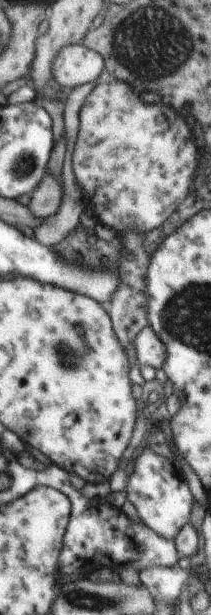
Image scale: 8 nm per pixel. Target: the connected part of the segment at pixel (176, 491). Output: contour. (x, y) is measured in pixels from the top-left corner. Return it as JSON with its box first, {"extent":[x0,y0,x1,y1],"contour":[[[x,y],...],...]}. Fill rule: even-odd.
{"extent":[125,450,194,541],"contour":[[[151,450],[134,454],[132,460],[133,471],[128,475],[125,486],[126,500],[132,503],[141,523],[150,531],[173,541],[180,529],[189,523],[189,515],[194,503],[186,479],[172,461]]]}

